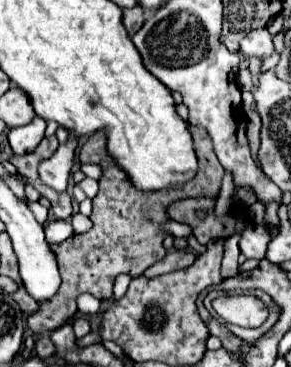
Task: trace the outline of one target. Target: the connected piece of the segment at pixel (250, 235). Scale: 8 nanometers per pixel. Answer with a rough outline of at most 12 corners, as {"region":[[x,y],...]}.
{"region":[[265,225],[243,231],[239,247],[247,259],[265,259],[271,233]]}

